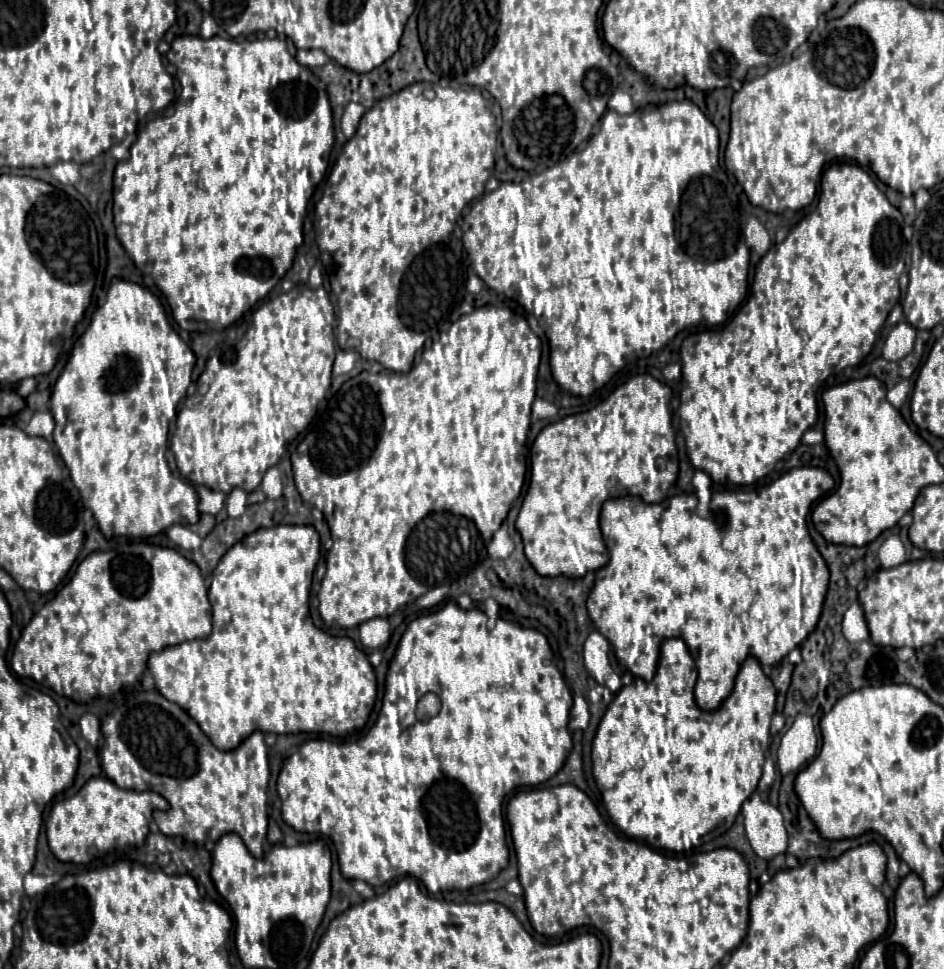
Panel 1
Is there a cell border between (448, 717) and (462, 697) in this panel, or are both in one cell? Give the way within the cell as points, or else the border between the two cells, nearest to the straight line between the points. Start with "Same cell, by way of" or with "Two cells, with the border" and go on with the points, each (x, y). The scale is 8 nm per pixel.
Same cell, by way of (444, 707)

